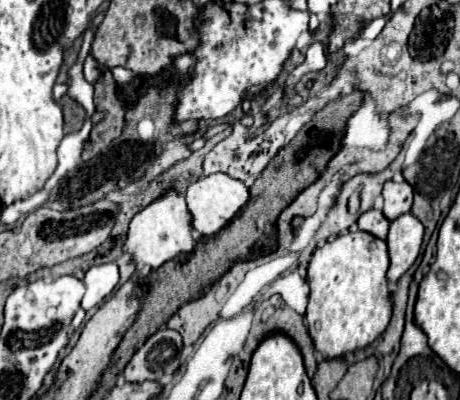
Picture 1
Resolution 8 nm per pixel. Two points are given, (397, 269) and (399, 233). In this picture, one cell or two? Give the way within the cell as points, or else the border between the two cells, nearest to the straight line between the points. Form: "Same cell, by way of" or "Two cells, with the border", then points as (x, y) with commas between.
Same cell, by way of (399, 268)

